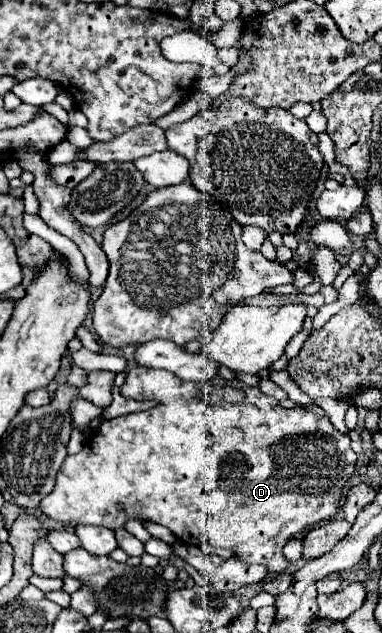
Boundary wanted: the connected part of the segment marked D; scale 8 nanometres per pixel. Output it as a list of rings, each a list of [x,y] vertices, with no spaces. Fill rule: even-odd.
[[[137,366],[133,370],[125,372],[125,384],[119,388],[119,392],[125,398],[133,398],[133,400],[155,400],[157,406],[145,412],[135,412],[135,414],[127,414],[127,416],[119,416],[113,420],[103,422],[103,426],[93,434],[93,438],[85,440],[85,446],[81,452],[69,456],[63,462],[63,470],[59,470],[59,478],[57,478],[57,486],[51,494],[47,494],[47,498],[43,498],[43,502],[39,504],[39,508],[51,518],[51,514],[57,514],[57,522],[65,524],[65,526],[105,526],[105,528],[121,528],[125,524],[127,518],[139,518],[139,520],[147,520],[147,522],[155,522],[161,526],[167,526],[179,540],[187,542],[187,544],[197,544],[197,546],[215,546],[215,548],[227,548],[231,550],[237,558],[243,558],[243,562],[249,564],[265,564],[269,568],[269,572],[279,572],[279,570],[287,570],[289,562],[283,556],[283,546],[287,544],[289,538],[293,538],[297,532],[301,532],[303,528],[317,524],[319,520],[331,520],[339,508],[341,508],[341,490],[347,484],[347,480],[355,474],[355,464],[357,464],[357,454],[351,450],[351,438],[341,434],[339,430],[335,430],[329,422],[329,418],[319,418],[313,412],[299,412],[299,410],[289,410],[279,406],[279,402],[275,402],[275,398],[265,396],[259,388],[249,388],[243,384],[235,384],[233,388],[239,388],[245,394],[243,402],[223,402],[223,404],[209,404],[205,402],[199,394],[207,388],[207,386],[219,386],[219,378],[213,380],[211,384],[191,384],[191,382],[179,382],[171,372],[167,370],[151,370],[151,368],[143,368]],[[118,504],[123,505],[123,509],[118,508]]]

